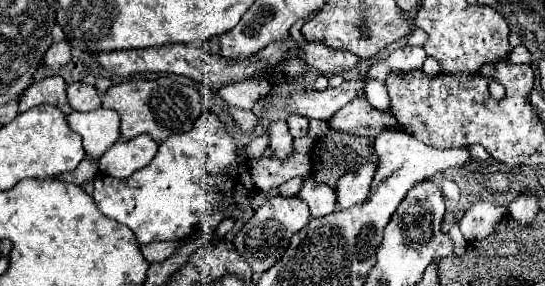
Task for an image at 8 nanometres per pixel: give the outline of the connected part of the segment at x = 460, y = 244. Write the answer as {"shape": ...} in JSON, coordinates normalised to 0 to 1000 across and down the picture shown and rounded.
{"shape":[[[837,776],[826,797],[822,818],[831,843],[831,888],[839,899],[848,899],[857,874],[859,846],[851,836],[844,811],[842,776]]]}

